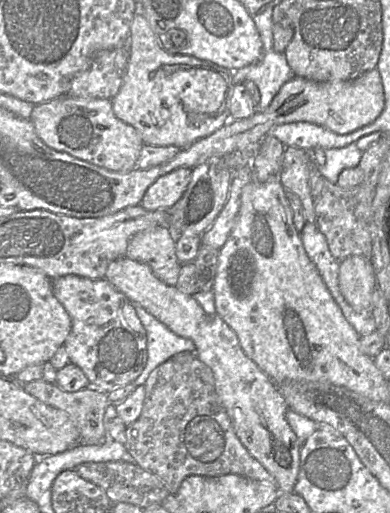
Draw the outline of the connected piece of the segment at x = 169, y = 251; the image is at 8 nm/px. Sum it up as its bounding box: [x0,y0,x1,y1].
[125,226,181,286]

